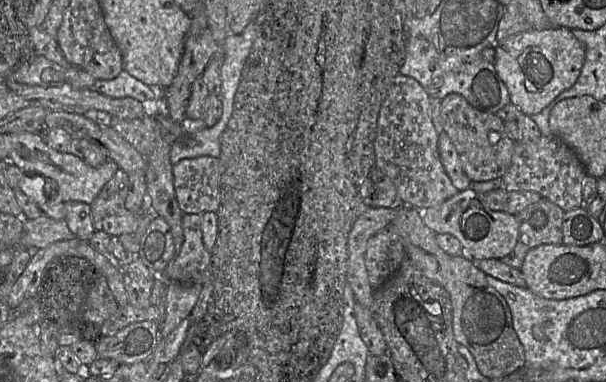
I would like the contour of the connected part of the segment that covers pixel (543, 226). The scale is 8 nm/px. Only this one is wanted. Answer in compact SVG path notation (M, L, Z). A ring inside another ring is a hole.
M542 197L515 216L519 222L519 239L515 248L500 260L521 269L527 253L540 245L563 244L562 223L565 211Z

